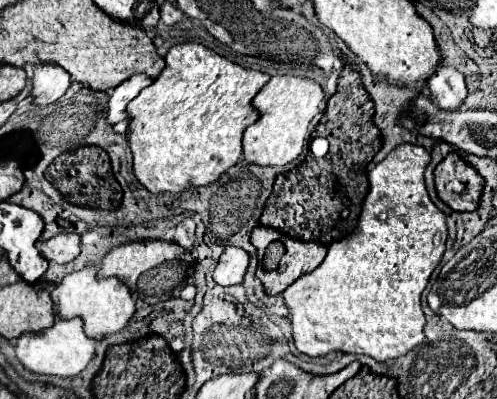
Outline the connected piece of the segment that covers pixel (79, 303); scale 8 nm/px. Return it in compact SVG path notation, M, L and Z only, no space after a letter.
M88 265L82 271L66 275L54 289L52 289L52 303L54 313L58 319L72 319L80 317L84 321L84 331L90 339L104 339L106 335L122 331L128 321L132 319L136 305L130 297L130 289L120 279L96 279L96 265Z

